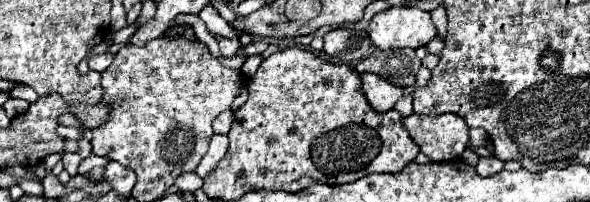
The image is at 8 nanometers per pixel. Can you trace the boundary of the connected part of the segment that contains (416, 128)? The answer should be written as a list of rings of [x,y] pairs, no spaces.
[[[442,113],[442,115],[408,115],[404,117],[404,127],[410,137],[416,141],[422,153],[432,161],[452,161],[462,157],[470,135],[468,125],[460,115]]]

